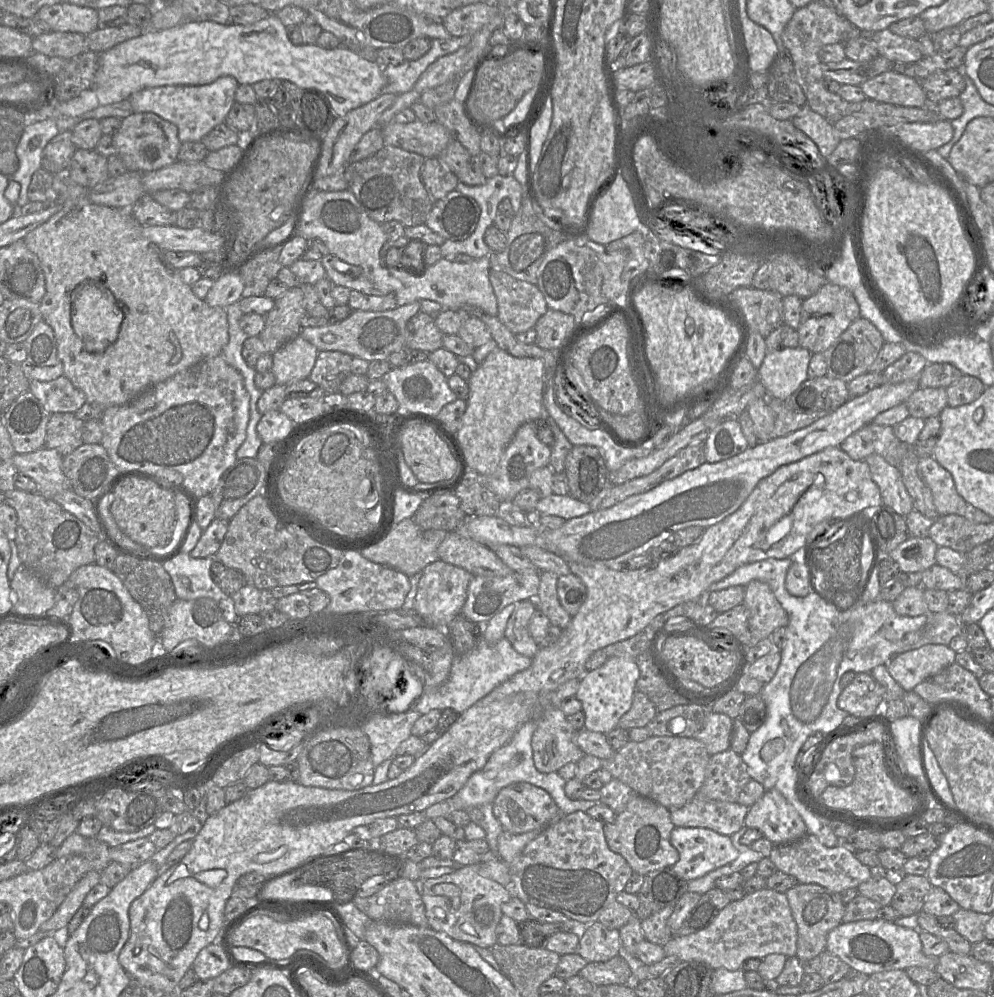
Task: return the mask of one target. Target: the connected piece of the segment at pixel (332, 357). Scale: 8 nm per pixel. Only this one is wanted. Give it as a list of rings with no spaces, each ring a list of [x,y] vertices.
[[[319,351],[309,379],[325,393],[338,393],[342,381],[351,373],[353,357],[338,351]]]

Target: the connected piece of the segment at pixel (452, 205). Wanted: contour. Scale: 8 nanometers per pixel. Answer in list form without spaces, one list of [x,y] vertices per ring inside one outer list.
[[[457,190],[433,203],[425,224],[446,240],[464,240],[476,229],[480,207]]]

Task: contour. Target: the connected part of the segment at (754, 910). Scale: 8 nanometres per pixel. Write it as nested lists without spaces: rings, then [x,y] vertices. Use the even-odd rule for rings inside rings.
[[[765,887],[745,895],[741,900],[730,902],[708,927],[686,936],[673,935],[663,946],[663,949],[666,956],[676,956],[681,961],[700,962],[708,965],[713,970],[725,968],[729,971],[736,971],[741,969],[744,961],[749,958],[762,960],[770,954],[783,954],[787,958],[796,956],[797,938],[797,925],[787,895]]]

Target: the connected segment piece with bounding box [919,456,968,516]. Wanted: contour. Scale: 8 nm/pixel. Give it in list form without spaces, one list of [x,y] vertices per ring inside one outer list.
[[[933,456],[919,458],[919,470],[931,490],[939,516],[966,516],[968,504],[958,494],[952,475]]]

